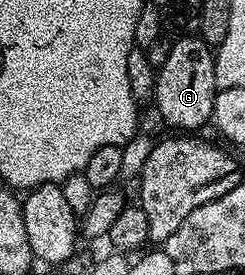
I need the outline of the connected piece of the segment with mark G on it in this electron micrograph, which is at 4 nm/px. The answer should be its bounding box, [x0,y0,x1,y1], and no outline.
[155,36,215,132]

